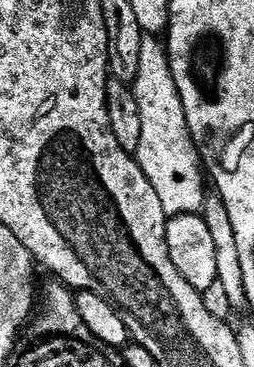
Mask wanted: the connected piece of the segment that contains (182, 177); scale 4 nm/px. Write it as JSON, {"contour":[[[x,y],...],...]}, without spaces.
{"contour":[[[146,39],[139,55],[139,70],[133,82],[133,91],[141,118],[141,138],[135,153],[148,182],[157,191],[162,209],[167,216],[196,215],[207,197],[203,190],[201,170],[193,144],[187,110],[179,96],[175,78],[171,75],[170,61],[156,39]]]}

